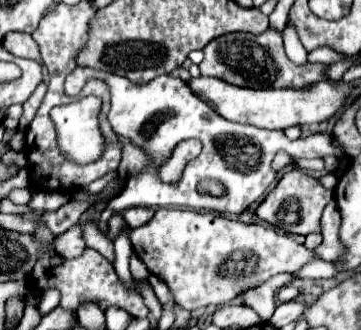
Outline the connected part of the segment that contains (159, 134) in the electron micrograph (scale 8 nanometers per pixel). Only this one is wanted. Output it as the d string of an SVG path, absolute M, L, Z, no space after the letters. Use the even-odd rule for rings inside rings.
M75 68L67 78L65 78L65 94L72 97L78 94L85 85L87 78L101 78L109 84L111 88L111 110L109 110L109 124L117 132L117 136L129 138L133 144L141 146L147 154L153 156L155 164L161 164L171 150L175 148L177 142L187 140L187 138L197 138L203 142L203 150L199 158L193 158L179 182L165 184L161 182L153 166L135 176L129 178L123 186L123 190L107 204L99 218L99 228L107 230L109 219L114 212L123 212L133 206L175 206L175 208L191 208L191 210L213 210L213 212L231 212L239 214L251 204L259 204L271 182L275 180L275 172L271 170L271 160L277 150L289 152L293 158L325 158L325 156L345 156L343 146L335 144L333 132L315 132L311 136L299 138L299 140L287 140L287 136L281 130L263 130L255 128L249 124L237 124L229 122L223 116L219 116L211 106L207 106L195 92L183 82L181 78L175 76L159 76L151 80L149 84L133 84L127 82L127 78L117 76L117 74L107 74L103 70L91 70L91 68ZM201 180L217 180L225 192L221 196L205 196L197 190L197 184Z

